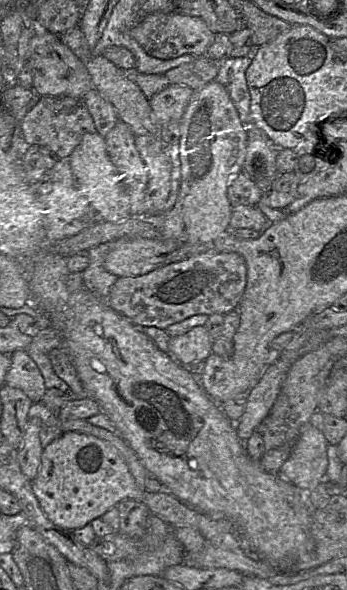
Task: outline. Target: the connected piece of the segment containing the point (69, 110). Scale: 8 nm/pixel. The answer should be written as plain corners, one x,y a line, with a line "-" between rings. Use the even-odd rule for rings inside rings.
71,96
39,97
39,100
34,103
24,116
21,128
24,140
28,146
47,148
54,152
58,159
70,157
85,135
96,133
93,118
84,101

